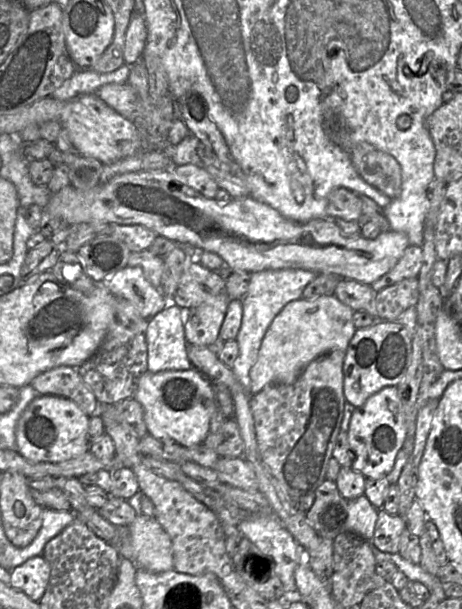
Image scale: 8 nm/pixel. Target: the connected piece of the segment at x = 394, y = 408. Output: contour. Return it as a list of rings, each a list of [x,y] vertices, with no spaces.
[[[387,386],[375,393],[365,404],[355,409],[348,430],[348,440],[354,455],[352,469],[366,478],[387,477],[396,461],[398,452],[407,438],[404,408],[398,386]]]

